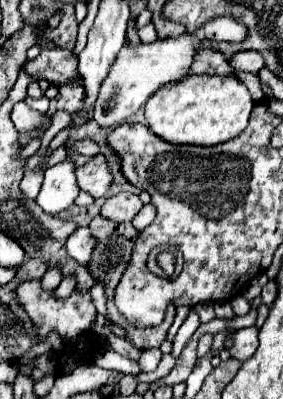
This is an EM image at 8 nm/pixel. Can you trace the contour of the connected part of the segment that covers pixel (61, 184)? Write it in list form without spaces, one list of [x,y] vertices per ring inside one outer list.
[[[63,160],[61,164],[47,168],[43,188],[35,200],[47,214],[55,216],[69,208],[77,194],[79,188],[75,184],[75,164],[71,160]]]

